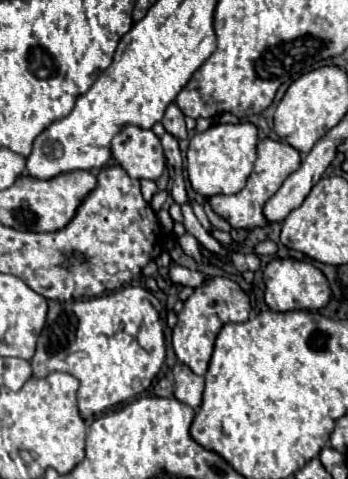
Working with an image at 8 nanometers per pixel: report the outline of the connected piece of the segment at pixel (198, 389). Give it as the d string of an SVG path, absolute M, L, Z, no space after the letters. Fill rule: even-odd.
M176 363L172 371L174 371L174 381L176 381L174 397L194 409L200 407L202 393L204 393L204 377L192 373L192 369L184 363Z

